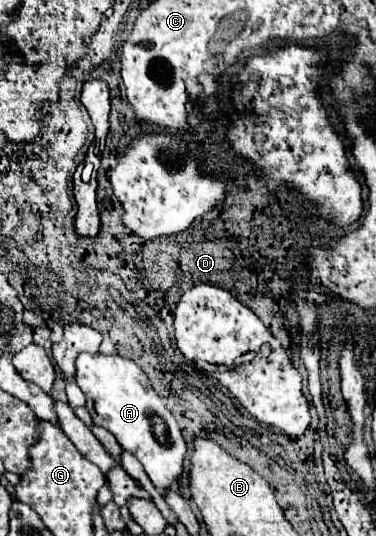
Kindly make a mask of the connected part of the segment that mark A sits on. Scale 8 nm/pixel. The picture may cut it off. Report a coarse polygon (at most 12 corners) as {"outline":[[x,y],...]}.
{"outline":[[82,352],[76,382],[94,424],[178,488],[186,442],[144,370]]}

